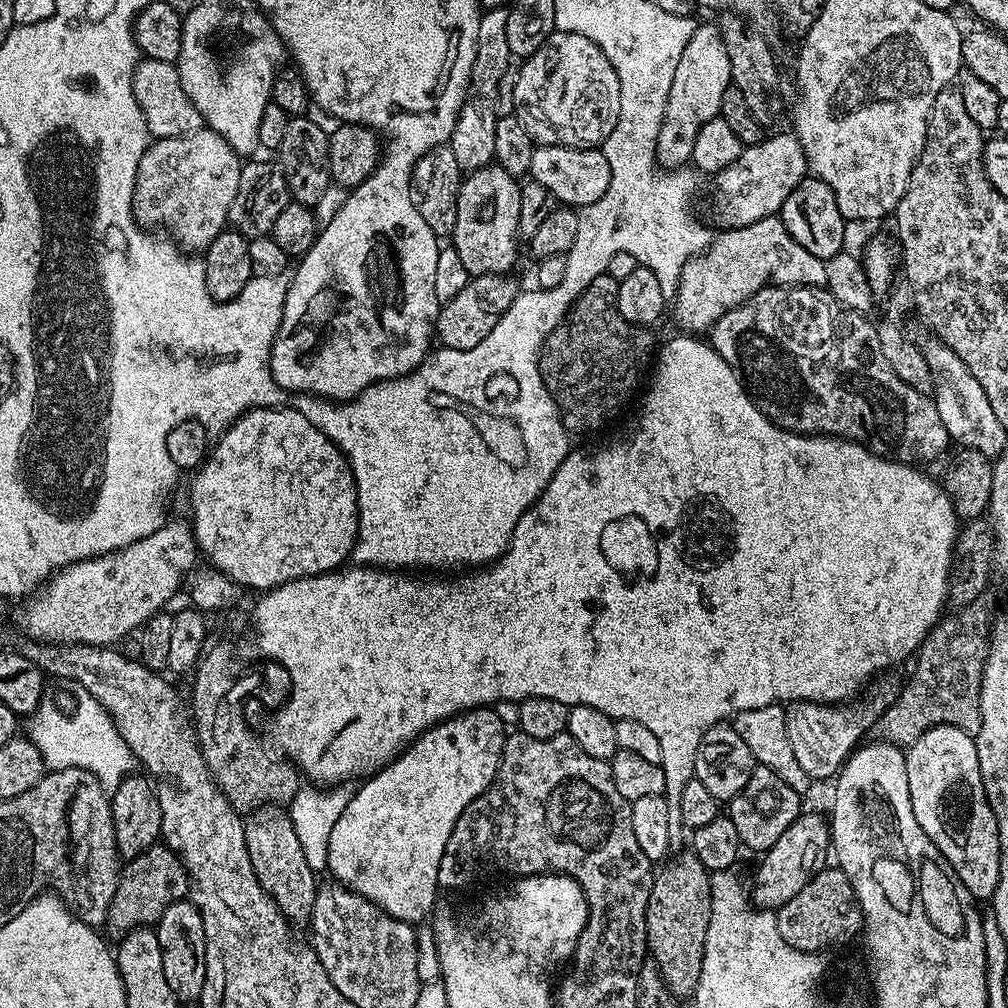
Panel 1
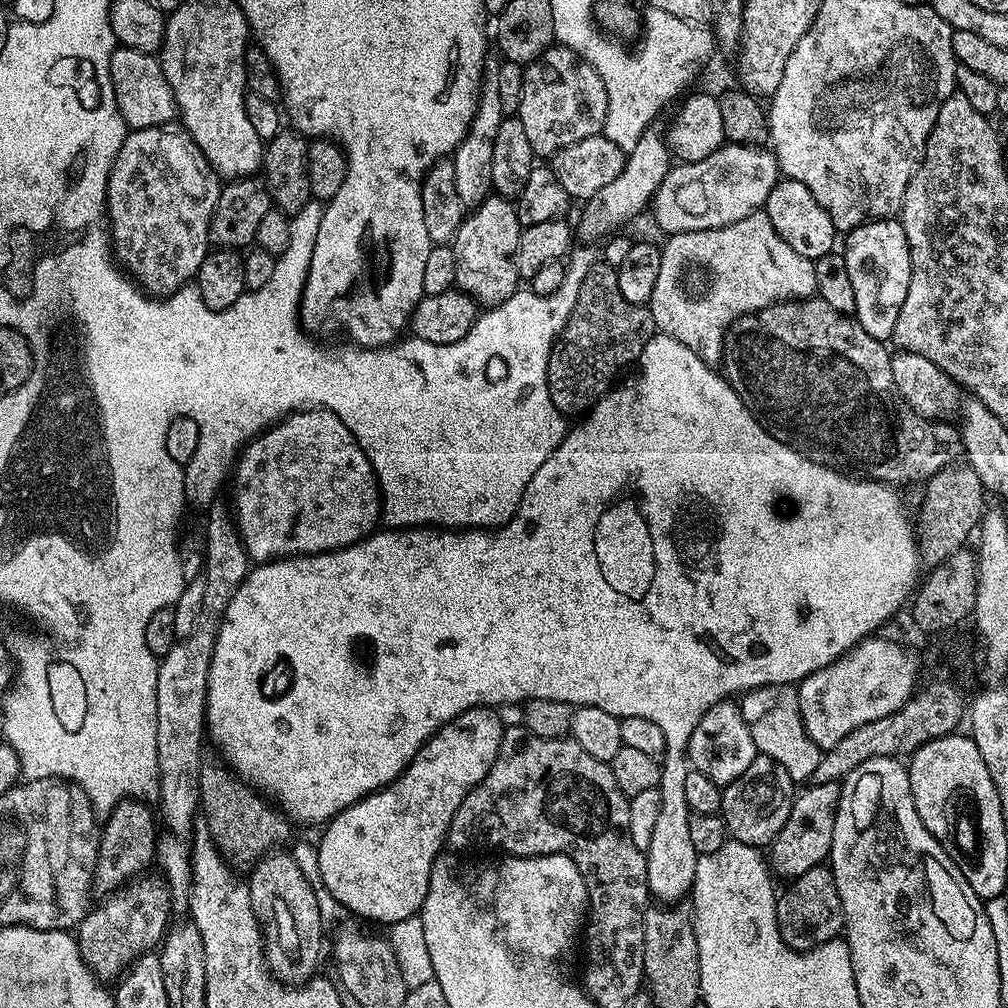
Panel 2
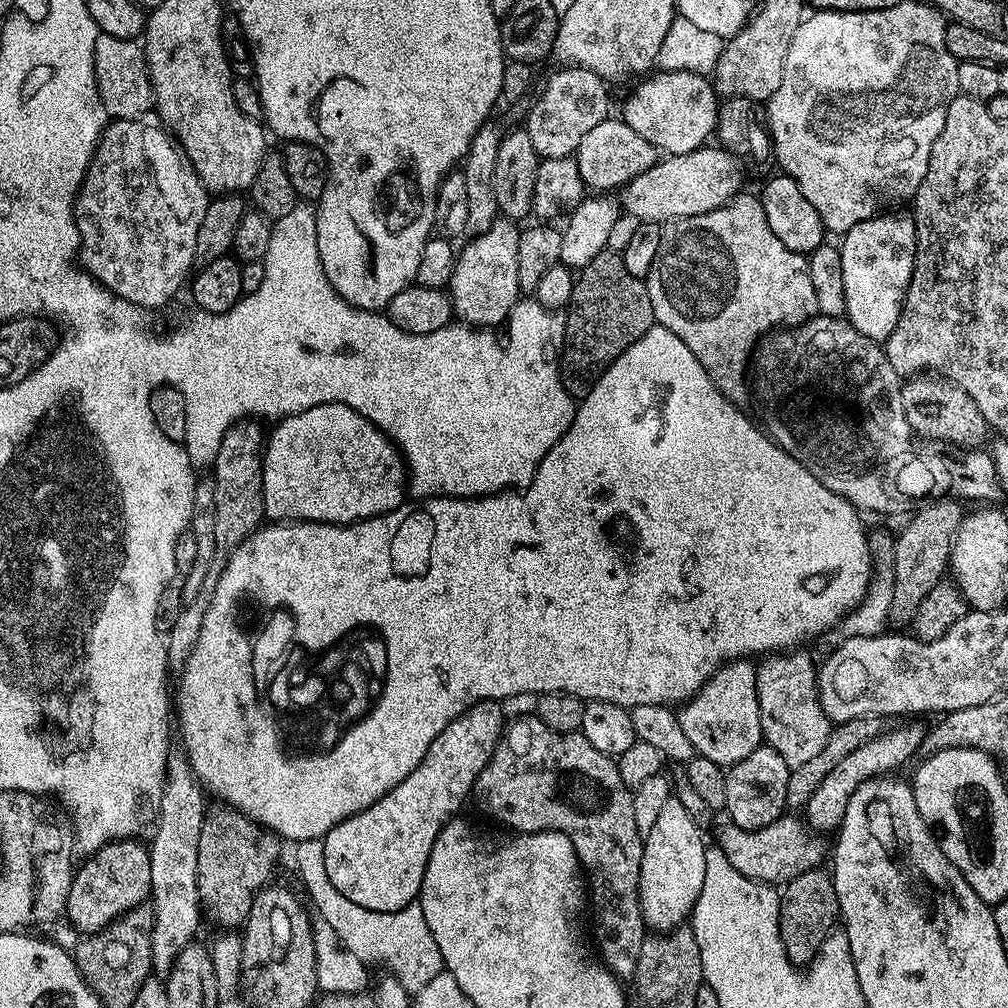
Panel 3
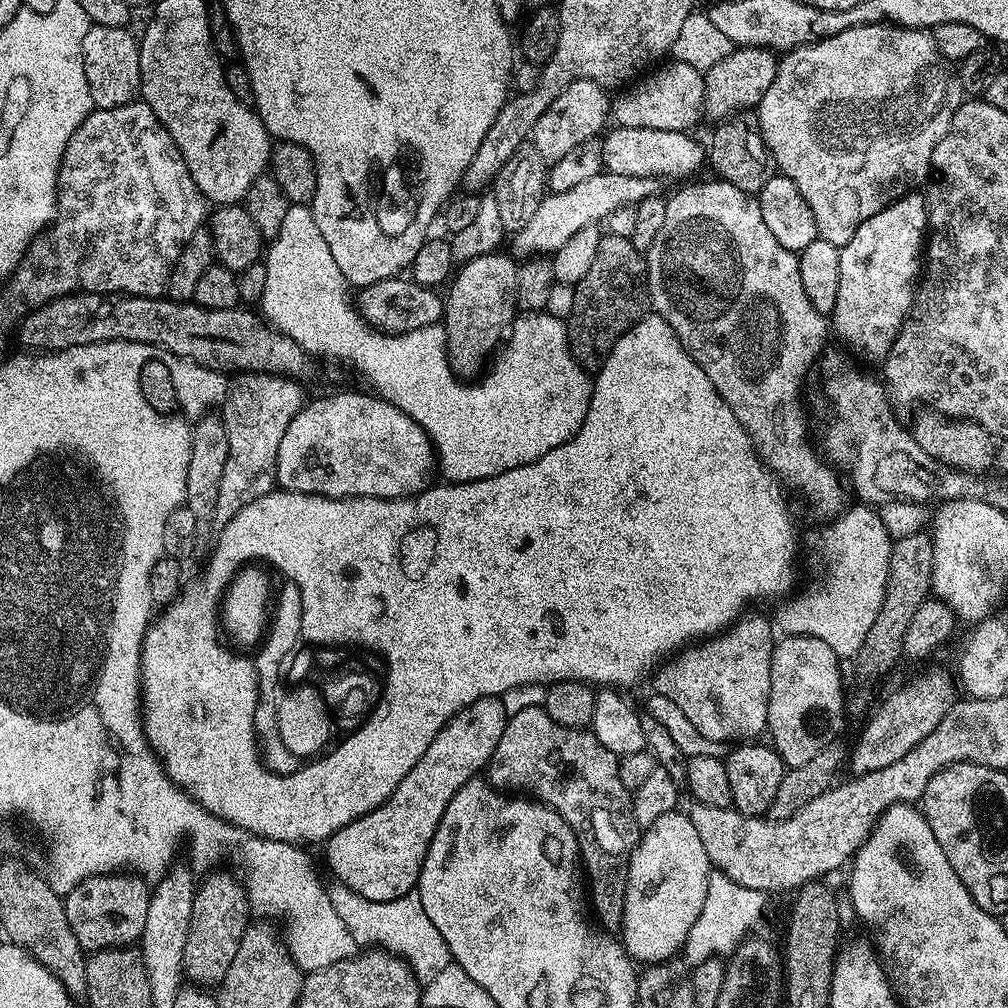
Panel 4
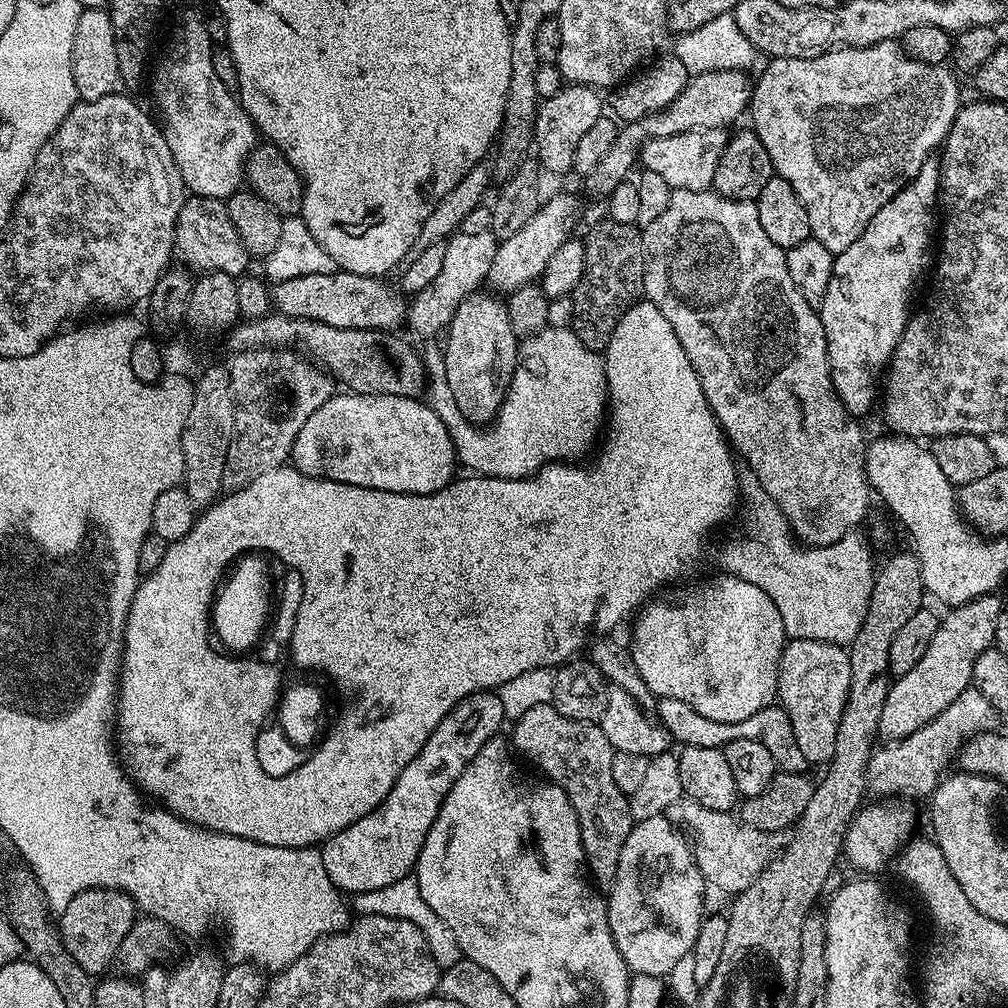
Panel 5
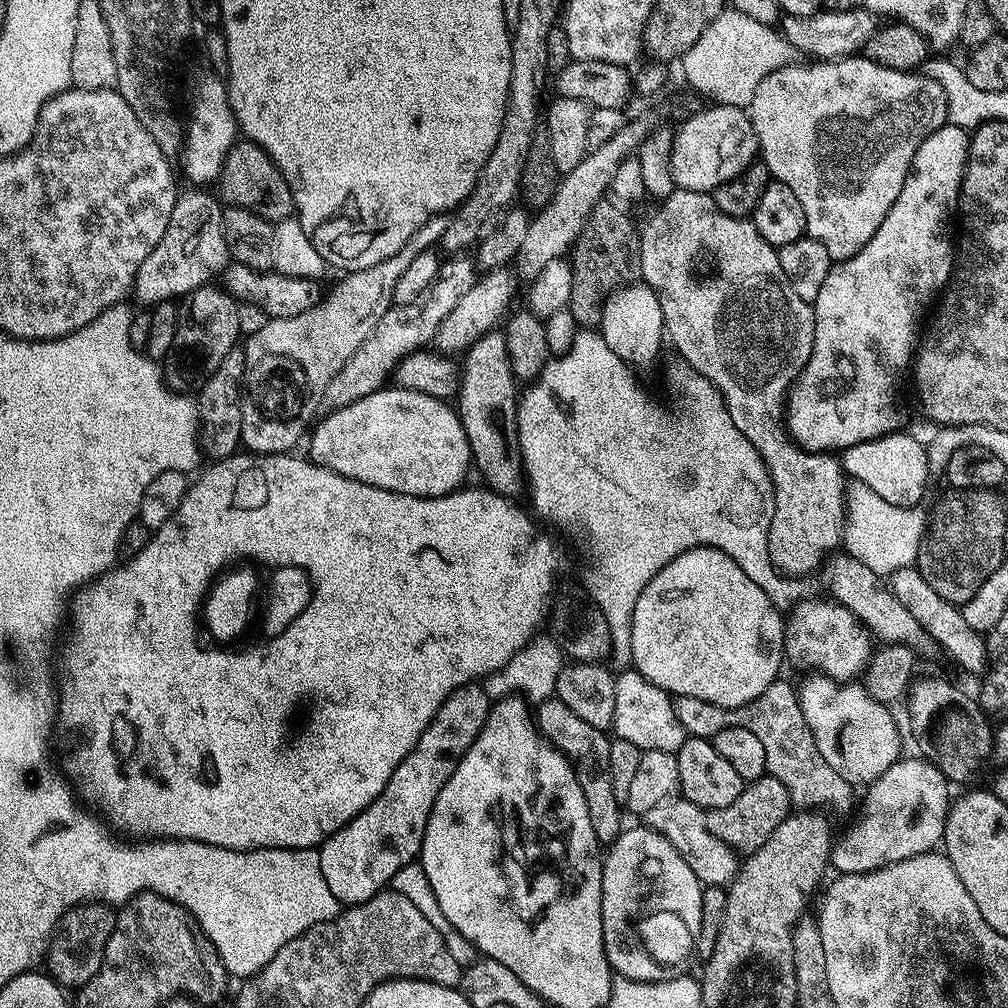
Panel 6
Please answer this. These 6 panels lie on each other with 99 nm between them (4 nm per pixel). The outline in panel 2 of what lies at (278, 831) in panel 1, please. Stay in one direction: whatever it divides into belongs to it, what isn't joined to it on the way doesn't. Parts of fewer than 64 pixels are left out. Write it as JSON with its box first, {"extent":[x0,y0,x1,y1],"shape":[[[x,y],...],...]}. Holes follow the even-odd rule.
{"extent":[247,850,325,984],"shape":[[[273,850],[255,861],[252,877],[247,877],[252,909],[264,930],[264,956],[273,976],[285,984],[303,984],[320,964],[325,921],[320,914],[316,888],[287,851]]]}

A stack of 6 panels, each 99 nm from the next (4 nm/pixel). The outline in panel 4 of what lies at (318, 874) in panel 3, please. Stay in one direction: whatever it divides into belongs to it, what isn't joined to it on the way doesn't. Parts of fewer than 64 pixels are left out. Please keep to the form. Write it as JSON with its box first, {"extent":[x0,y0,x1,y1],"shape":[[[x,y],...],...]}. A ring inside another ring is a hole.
{"extent":[327,879,453,982],"shape":[[[333,879],[331,883],[327,885],[330,903],[333,904],[338,918],[346,922],[346,930],[350,930],[357,945],[371,946],[400,957],[408,963],[412,973],[421,982],[437,977],[453,961],[446,946],[446,938],[438,934],[434,922],[430,922],[426,910],[422,910],[419,891],[410,891],[402,898],[394,898],[390,902],[370,902],[370,898],[354,894],[354,890],[347,888],[340,880]]]}

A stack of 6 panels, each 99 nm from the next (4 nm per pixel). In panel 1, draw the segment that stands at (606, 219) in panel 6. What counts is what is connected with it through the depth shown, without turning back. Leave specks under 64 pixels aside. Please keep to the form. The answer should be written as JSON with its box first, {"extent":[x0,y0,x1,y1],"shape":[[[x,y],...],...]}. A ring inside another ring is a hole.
{"extent":[540,275,657,434],"shape":[[[610,275],[594,278],[594,282],[586,286],[586,290],[577,298],[562,323],[550,333],[540,350],[540,377],[546,386],[548,397],[556,403],[560,421],[569,434],[596,432],[599,428],[606,427],[631,402],[632,395],[641,391],[649,375],[654,349],[657,347],[656,340],[648,333],[651,331],[647,327],[631,324],[626,322],[626,318],[622,318],[616,305],[619,289],[618,281]]]}

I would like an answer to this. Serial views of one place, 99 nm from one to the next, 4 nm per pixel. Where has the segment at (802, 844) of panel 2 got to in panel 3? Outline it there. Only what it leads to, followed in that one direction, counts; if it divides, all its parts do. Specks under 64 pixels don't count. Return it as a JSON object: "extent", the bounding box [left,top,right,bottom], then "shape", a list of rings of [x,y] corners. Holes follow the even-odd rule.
{"extent":[802,722,926,833],"shape":[[[904,722],[901,723],[904,724],[901,728],[889,727],[881,732],[873,740],[866,742],[866,746],[860,746],[858,750],[854,750],[854,754],[842,758],[842,762],[838,762],[838,766],[834,766],[834,770],[830,770],[830,774],[822,778],[818,790],[810,794],[810,802],[802,809],[803,819],[813,833],[835,833],[844,820],[848,799],[854,794],[854,790],[858,790],[858,786],[862,786],[862,782],[895,773],[897,771],[895,768],[902,767],[912,755],[920,752],[926,731],[925,725],[908,723],[912,722]]]}

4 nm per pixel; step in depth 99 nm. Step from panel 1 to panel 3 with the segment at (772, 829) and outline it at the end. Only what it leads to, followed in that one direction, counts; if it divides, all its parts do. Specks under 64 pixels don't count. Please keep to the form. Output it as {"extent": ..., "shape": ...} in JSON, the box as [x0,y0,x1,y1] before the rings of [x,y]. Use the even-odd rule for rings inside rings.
{"extent":[726,746,788,830],"shape":[[[767,746],[754,749],[742,762],[732,765],[726,772],[726,815],[731,823],[742,830],[758,830],[780,819],[788,808],[787,762],[778,750]]]}

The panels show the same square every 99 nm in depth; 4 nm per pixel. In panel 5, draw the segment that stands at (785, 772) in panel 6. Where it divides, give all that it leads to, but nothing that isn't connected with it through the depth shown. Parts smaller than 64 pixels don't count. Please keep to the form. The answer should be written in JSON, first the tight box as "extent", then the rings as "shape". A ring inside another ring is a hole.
{"extent":[655,697,806,772],"shape":[[[659,697],[656,702],[655,715],[659,723],[668,731],[673,741],[680,746],[710,746],[723,749],[725,744],[734,742],[734,738],[754,738],[774,754],[777,769],[786,772],[804,772],[806,761],[802,758],[802,750],[798,750],[798,742],[794,742],[794,730],[790,726],[790,718],[779,706],[769,706],[758,710],[758,714],[750,714],[750,718],[742,718],[742,722],[710,722],[710,718],[702,718],[694,706],[686,706],[686,702],[678,702],[678,698]]]}

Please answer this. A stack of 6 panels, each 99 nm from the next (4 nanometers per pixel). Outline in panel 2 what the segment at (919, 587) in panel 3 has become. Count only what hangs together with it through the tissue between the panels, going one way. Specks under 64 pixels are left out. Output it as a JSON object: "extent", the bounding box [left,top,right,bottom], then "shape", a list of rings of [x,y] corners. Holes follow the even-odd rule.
{"extent":[918,462,986,566],"shape":[[[953,462],[938,470],[938,474],[931,476],[923,488],[920,520],[918,516],[918,547],[921,565],[931,566],[941,564],[951,552],[969,543],[968,535],[979,529],[980,519],[986,511],[986,489],[982,486],[982,478],[978,478],[966,462]]]}

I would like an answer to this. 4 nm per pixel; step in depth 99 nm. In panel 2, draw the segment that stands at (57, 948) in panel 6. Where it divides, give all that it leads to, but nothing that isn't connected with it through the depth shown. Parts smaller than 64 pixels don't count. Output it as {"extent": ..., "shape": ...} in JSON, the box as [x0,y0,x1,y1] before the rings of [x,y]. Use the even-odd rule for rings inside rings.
{"extent":[94,798,158,894],"shape":[[[139,798],[119,800],[107,813],[105,822],[102,824],[102,835],[100,838],[100,849],[96,859],[96,875],[94,877],[94,888],[98,893],[111,894],[117,888],[127,884],[134,876],[141,875],[144,868],[150,865],[156,858],[156,842],[158,831],[158,816],[152,812],[147,803]]]}

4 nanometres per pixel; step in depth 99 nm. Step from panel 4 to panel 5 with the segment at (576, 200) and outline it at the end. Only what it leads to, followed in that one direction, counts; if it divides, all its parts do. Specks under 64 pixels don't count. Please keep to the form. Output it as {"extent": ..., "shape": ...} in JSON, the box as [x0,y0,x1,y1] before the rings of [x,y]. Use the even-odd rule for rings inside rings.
{"extent":[487,196,576,294],"shape":[[[552,196],[543,201],[540,209],[516,231],[511,238],[499,241],[494,254],[494,262],[490,262],[490,274],[487,283],[497,288],[500,294],[517,292],[522,286],[539,281],[541,274],[546,270],[546,262],[558,251],[558,246],[570,238],[568,232],[576,220],[576,200],[572,196]]]}

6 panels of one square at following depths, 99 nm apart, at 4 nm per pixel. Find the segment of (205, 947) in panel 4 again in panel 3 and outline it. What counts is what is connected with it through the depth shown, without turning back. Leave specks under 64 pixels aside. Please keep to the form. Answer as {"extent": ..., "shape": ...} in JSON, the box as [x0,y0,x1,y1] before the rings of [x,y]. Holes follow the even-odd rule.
{"extent":[198,802,282,930],"shape":[[[216,802],[205,811],[204,821],[202,822],[202,834],[198,834],[198,894],[200,895],[200,907],[216,924],[221,924],[221,929],[224,930],[236,930],[243,925],[244,921],[248,919],[250,910],[252,909],[252,903],[256,900],[256,893],[261,888],[265,887],[269,883],[268,880],[272,876],[272,871],[276,868],[276,859],[280,856],[280,844],[282,845],[281,837],[277,836],[275,832],[272,832],[268,828],[263,828],[257,820],[251,820],[246,814],[242,814],[238,809],[231,808],[230,805],[223,802]]]}

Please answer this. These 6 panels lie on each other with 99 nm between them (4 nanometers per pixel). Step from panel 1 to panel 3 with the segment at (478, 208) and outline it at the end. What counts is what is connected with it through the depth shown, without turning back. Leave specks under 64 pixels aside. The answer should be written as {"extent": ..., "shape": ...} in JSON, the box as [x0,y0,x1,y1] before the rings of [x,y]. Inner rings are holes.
{"extent":[450,218,521,326],"shape":[[[497,218],[490,230],[475,233],[472,241],[459,249],[450,285],[453,313],[468,326],[503,325],[512,308],[521,299],[518,282],[518,238],[521,229],[517,221]]]}

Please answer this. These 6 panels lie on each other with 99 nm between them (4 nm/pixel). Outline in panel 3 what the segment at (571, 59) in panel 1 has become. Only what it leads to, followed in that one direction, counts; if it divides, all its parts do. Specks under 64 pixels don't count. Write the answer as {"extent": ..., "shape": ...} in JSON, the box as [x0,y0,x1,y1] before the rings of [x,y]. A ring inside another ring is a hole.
{"extent":[526,66,609,158],"shape":[[[560,66],[548,76],[536,105],[528,112],[526,127],[530,142],[534,142],[536,155],[541,158],[562,158],[572,156],[579,148],[582,138],[594,130],[603,120],[609,119],[609,85],[585,68]]]}

